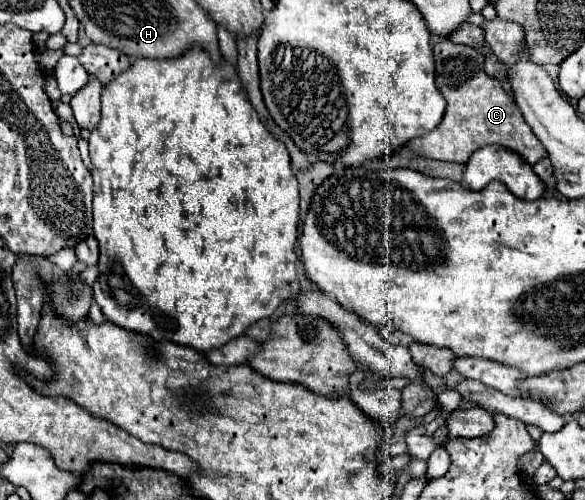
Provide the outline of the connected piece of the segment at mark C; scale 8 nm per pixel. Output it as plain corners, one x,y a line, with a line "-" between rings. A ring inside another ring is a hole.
441,40
433,44
433,54
435,54
435,82
437,90
443,94
447,102
447,110
437,128
433,128
425,136
409,140
407,146
413,152
425,158
459,164
465,164
477,148
487,144
499,144
509,150
515,150
529,164
535,164
547,156
547,150
543,148
543,144
539,144
537,136
523,120
515,100
503,92
497,80
485,74
483,54
479,50
465,44
455,44
451,40

